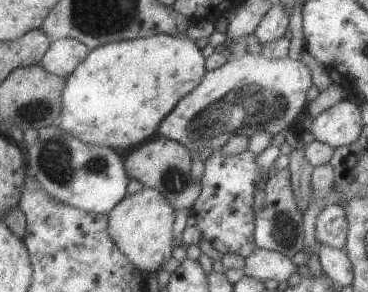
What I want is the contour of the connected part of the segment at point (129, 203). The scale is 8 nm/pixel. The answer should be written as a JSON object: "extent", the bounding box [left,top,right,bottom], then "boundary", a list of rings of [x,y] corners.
{"extent":[108,188,176,275],"boundary":[[[143,188],[133,195],[127,195],[108,213],[108,230],[111,239],[121,250],[123,255],[129,258],[129,261],[139,268],[145,275],[157,273],[163,263],[171,257],[171,251],[175,246],[173,233],[174,221],[176,218],[174,207],[161,195],[159,191],[153,188]]]}

